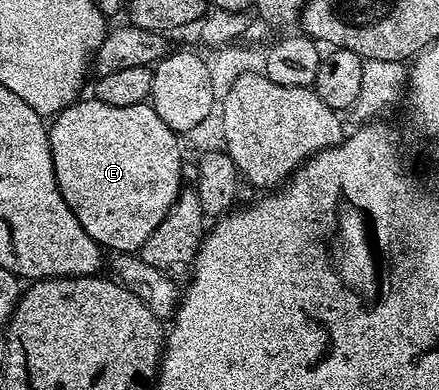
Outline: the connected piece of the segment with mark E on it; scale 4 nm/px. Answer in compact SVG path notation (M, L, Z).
M95 97L89 99L81 98L79 101L72 102L61 113L51 120L48 127L48 140L50 141L50 153L54 161L54 173L58 181L58 189L62 193L62 197L66 201L68 208L74 213L74 217L78 217L78 221L82 225L82 229L86 229L86 233L90 233L90 237L101 248L107 249L112 253L136 253L139 252L140 246L147 241L150 233L154 233L154 229L158 229L158 225L162 225L162 221L166 217L166 213L170 213L173 207L177 206L182 184L184 179L184 163L180 160L180 143L177 132L170 129L170 125L166 125L166 121L162 121L162 117L158 117L158 113L148 103L139 103L138 105L106 105L102 100Z

